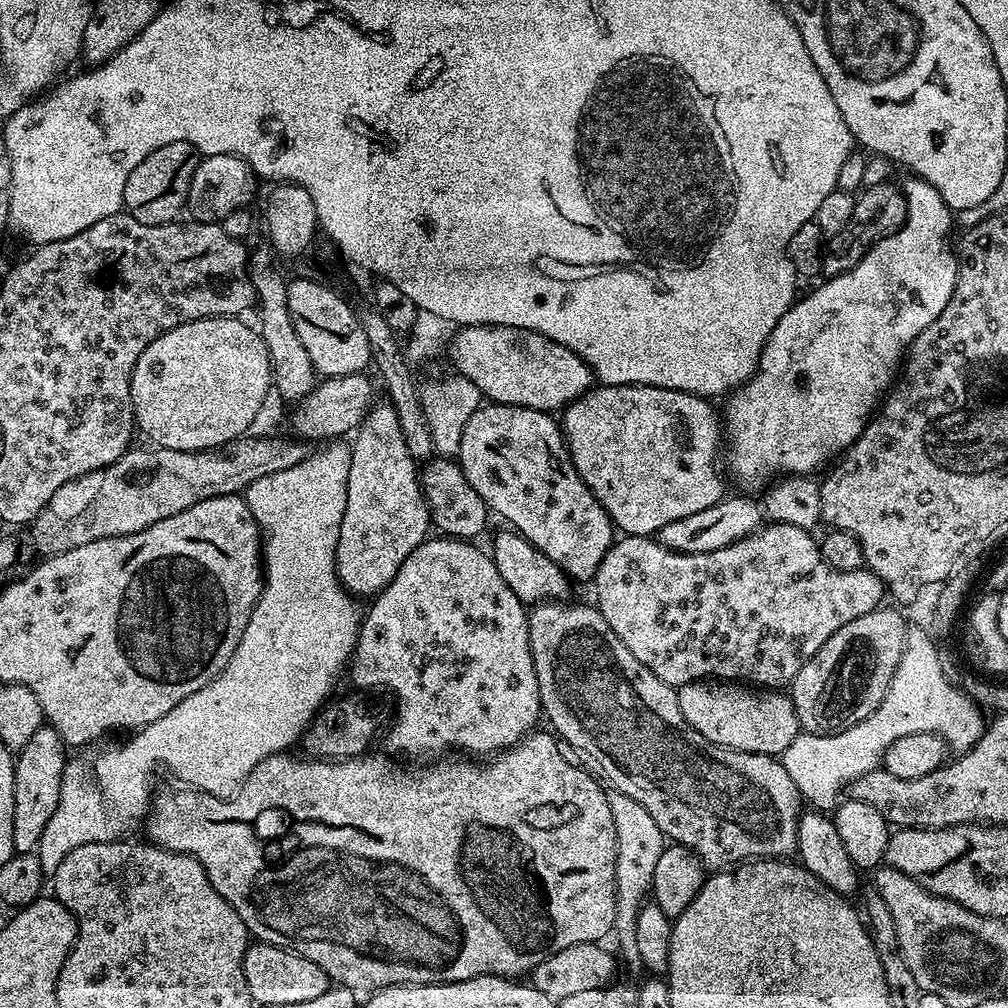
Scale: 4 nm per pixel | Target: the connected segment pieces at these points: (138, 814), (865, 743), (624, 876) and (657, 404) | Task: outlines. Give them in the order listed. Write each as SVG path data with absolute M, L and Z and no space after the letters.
M332 442L321 450L313 451L311 456L306 457L298 466L290 466L290 470L282 470L278 474L270 474L258 478L249 488L245 488L242 495L244 501L248 503L250 514L257 520L262 533L262 571L264 574L264 588L260 592L260 600L254 606L254 610L248 619L246 630L242 630L242 638L230 654L230 662L215 676L202 690L194 690L194 694L186 694L174 710L169 710L167 714L162 714L158 722L150 722L146 727L139 729L129 738L125 744L120 744L117 748L108 748L105 752L100 752L96 756L96 765L93 768L84 768L80 760L69 759L64 765L64 781L62 790L58 798L58 810L54 810L54 815L50 817L50 822L46 822L46 830L42 830L42 838L38 845L38 855L41 862L41 869L45 874L51 874L58 870L62 858L70 854L78 846L86 846L90 842L110 842L127 837L131 828L141 827L142 821L150 811L150 801L153 799L152 775L156 772L156 764L161 764L164 768L169 768L180 780L185 780L185 785L201 792L208 792L211 796L228 798L233 795L243 784L244 780L268 756L283 753L292 743L299 741L304 733L308 731L309 724L316 719L318 713L327 705L328 695L336 688L336 683L340 680L340 675L345 675L352 659L352 653L356 651L356 639L360 637L360 621L362 619L362 608L355 604L347 591L344 590L336 575L335 548L338 546L339 526L342 523L342 516L346 511L347 498L347 479L350 475L351 447L344 442Z
M909 627L904 641L904 652L888 687L886 698L870 715L854 726L833 732L831 736L815 737L816 748L786 746L778 759L784 765L790 782L813 809L832 810L838 803L836 795L862 774L874 770L884 751L906 734L933 732L941 737L953 753L963 754L980 741L986 727L985 713L971 697L952 685L942 674L938 664L937 645L922 630Z
M615 790L608 792L608 801L616 835L615 916L612 934L618 940L621 959L624 958L629 966L638 972L643 969L643 964L638 958L635 923L638 910L651 893L654 866L662 855L666 837L662 830L658 830L658 822L650 818L650 813L647 812L646 806L642 806L642 802L634 802L634 798Z
M605 384L593 386L587 392L583 392L572 404L565 404L562 409L562 431L564 434L564 445L568 447L568 456L572 459L572 465L578 470L582 482L598 498L598 502L606 510L613 525L626 536L655 537L662 526L676 521L677 518L686 518L689 514L698 514L698 510L706 510L714 506L720 500L725 499L724 480L720 477L720 468L716 465L716 459L722 456L722 420L711 408L709 401L702 396L695 396L693 392L682 390L670 390L658 386L638 386L636 384Z

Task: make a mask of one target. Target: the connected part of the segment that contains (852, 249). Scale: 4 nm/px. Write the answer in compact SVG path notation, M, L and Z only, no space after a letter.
M870 184L856 196L854 214L848 228L842 230L842 234L827 237L824 257L820 260L820 272L825 277L840 276L846 270L853 268L878 241L885 240L890 234L897 232L906 222L908 197L903 191L897 185L895 188L892 184Z

